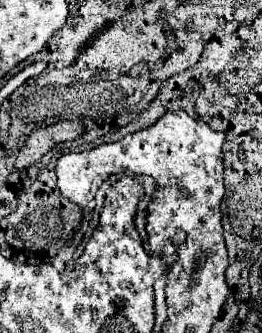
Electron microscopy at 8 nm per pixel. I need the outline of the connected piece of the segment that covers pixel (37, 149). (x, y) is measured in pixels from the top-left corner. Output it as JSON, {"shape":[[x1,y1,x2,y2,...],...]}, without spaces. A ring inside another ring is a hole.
{"shape":[[58,122,32,132,16,158,16,170,18,172,28,170,32,164,40,162,40,158,48,154,56,144,66,140,76,140,82,132,84,126,80,122]]}

